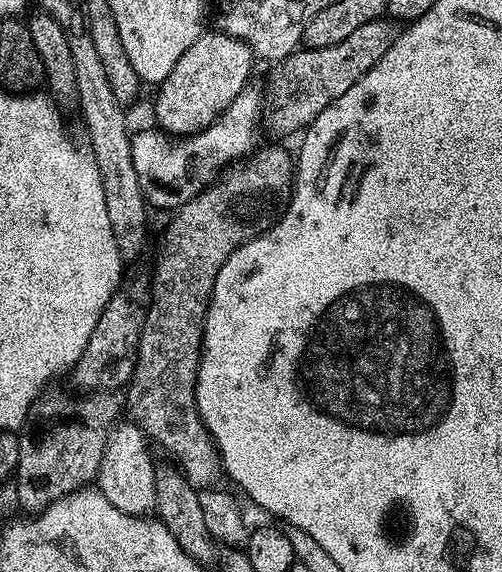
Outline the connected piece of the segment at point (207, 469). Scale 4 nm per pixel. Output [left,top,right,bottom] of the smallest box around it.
[127,147,295,490]

